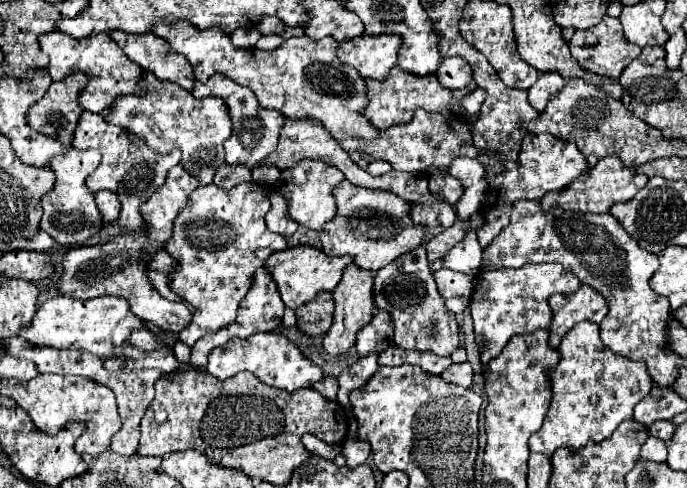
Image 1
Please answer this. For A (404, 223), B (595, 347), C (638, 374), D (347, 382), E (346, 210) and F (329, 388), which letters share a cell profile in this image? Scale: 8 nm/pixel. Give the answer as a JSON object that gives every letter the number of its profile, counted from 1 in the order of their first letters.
{"A":1,"B":2,"C":2,"D":3,"E":1,"F":4}

